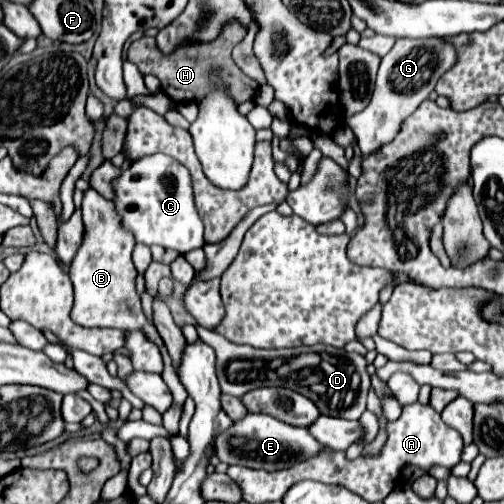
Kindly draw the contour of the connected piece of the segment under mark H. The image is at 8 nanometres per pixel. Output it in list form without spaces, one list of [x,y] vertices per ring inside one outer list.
[[[234,19],[232,23],[226,23],[226,25],[222,27],[220,35],[218,35],[214,41],[210,41],[210,43],[182,41],[182,43],[176,47],[176,51],[164,55],[162,51],[158,51],[154,37],[142,37],[142,39],[134,41],[134,43],[128,47],[126,57],[128,57],[128,61],[132,61],[132,63],[138,65],[138,71],[140,71],[142,75],[148,75],[148,73],[152,75],[152,73],[154,73],[154,75],[160,79],[160,83],[162,83],[162,91],[164,91],[168,97],[172,97],[176,103],[202,99],[202,97],[206,95],[206,91],[208,91],[208,79],[206,79],[206,75],[208,75],[208,71],[212,71],[212,69],[222,69],[222,81],[230,87],[232,97],[236,99],[236,103],[244,103],[244,101],[250,101],[250,99],[256,95],[256,89],[260,87],[260,83],[258,83],[256,79],[252,79],[252,77],[244,75],[244,73],[236,67],[236,63],[232,61],[232,57],[230,57],[232,49],[244,39],[244,35],[246,35],[246,29]]]

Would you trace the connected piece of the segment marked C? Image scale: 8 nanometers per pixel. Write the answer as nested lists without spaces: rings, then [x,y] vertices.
[[[148,155],[130,163],[112,181],[114,205],[122,217],[122,227],[130,231],[136,243],[162,245],[184,255],[190,249],[204,247],[204,225],[194,207],[194,189],[190,171],[168,155]]]

